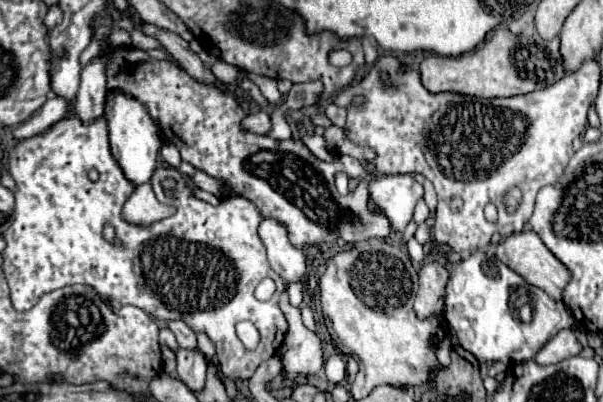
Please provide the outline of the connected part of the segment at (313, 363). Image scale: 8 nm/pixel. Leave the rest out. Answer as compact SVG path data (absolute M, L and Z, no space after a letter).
M287 291L281 295L279 305L283 307L283 313L289 321L289 331L285 335L289 351L283 357L285 371L289 373L289 377L317 373L319 369L323 369L325 363L325 351L319 335L303 325L301 311L289 303Z

